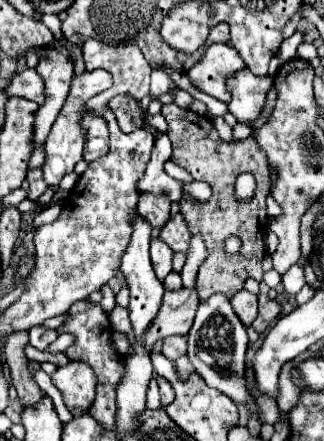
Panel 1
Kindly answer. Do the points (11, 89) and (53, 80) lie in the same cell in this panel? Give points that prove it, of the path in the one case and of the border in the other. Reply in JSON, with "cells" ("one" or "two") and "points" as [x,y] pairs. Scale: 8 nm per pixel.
{"cells":"two","points":[[35,69],[36,72],[38,72],[38,74],[42,77],[42,80],[44,81],[45,100],[44,103],[41,103],[41,105],[39,105]]}

